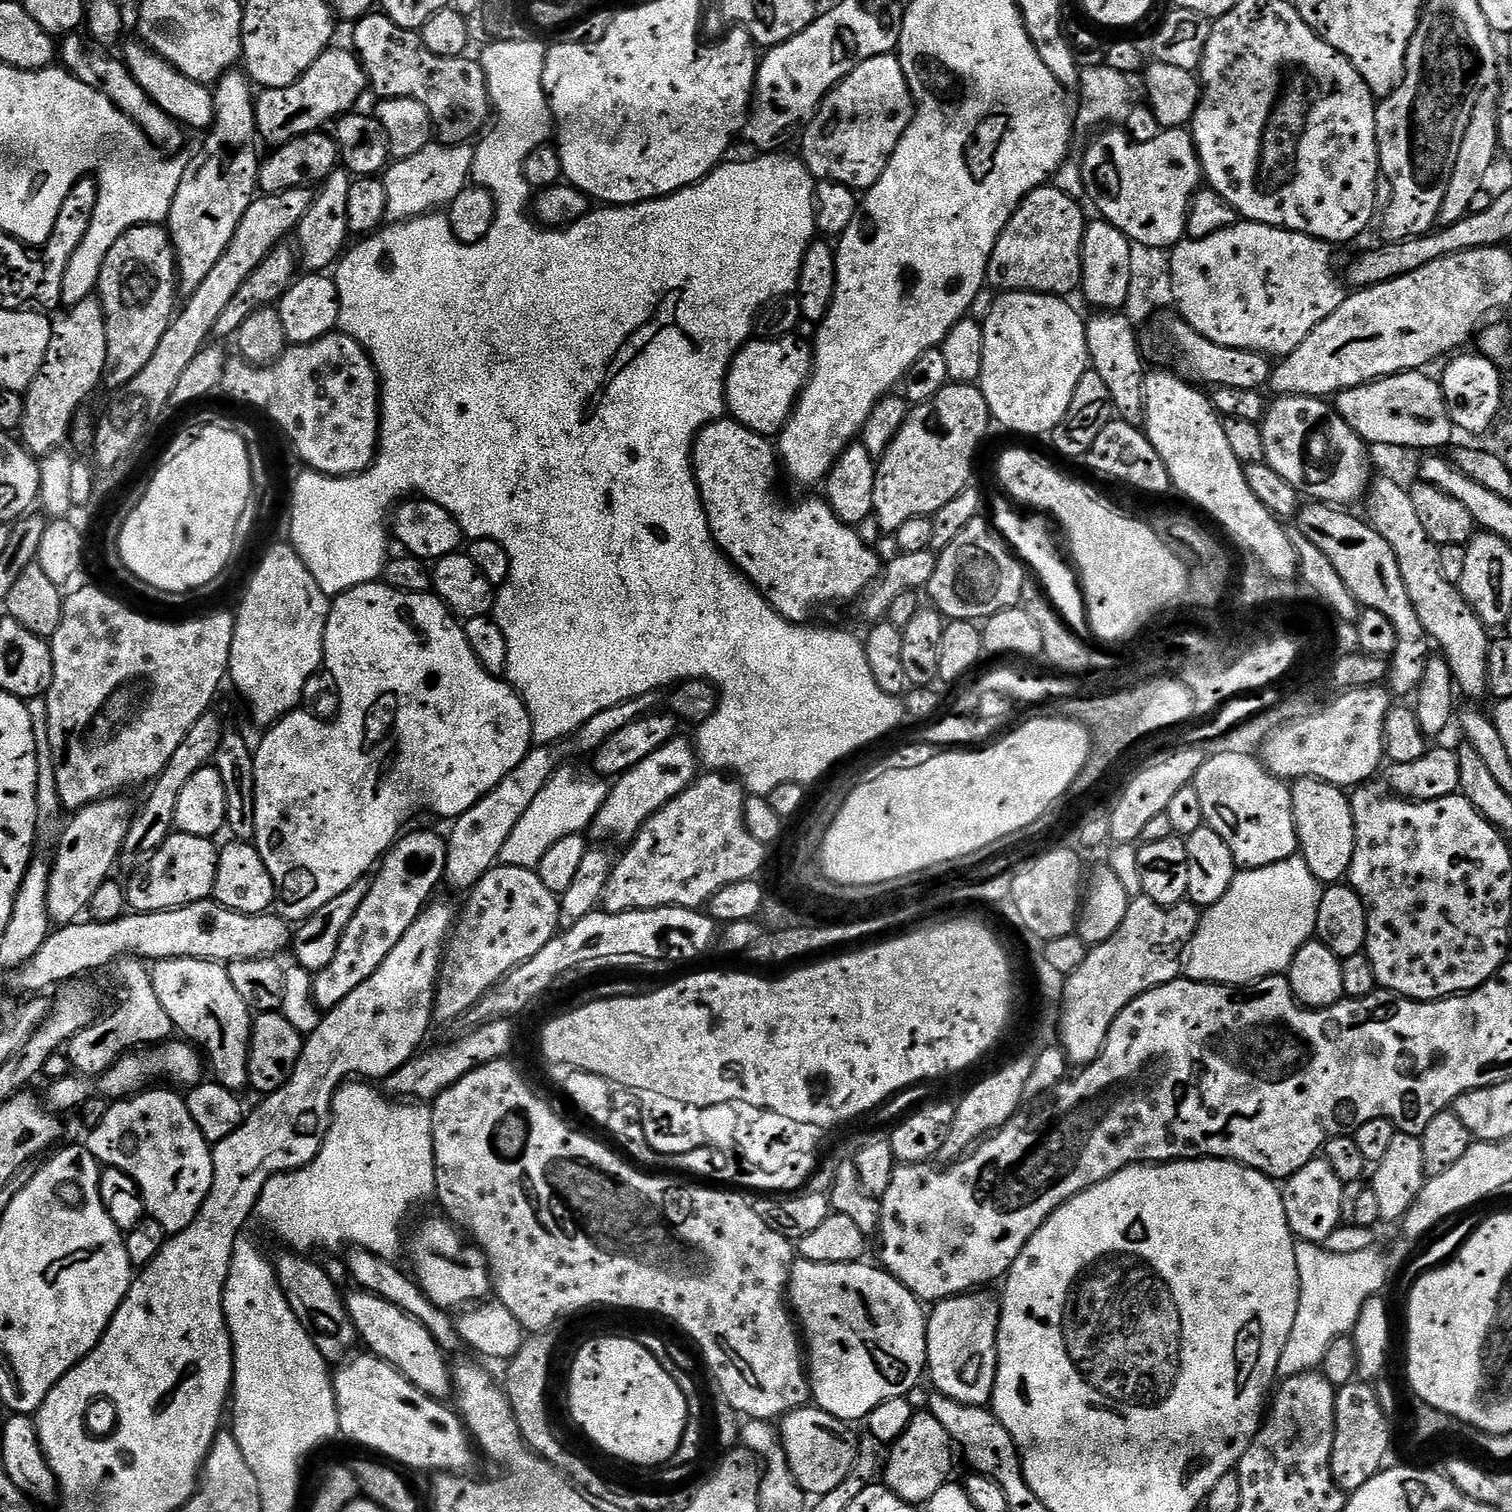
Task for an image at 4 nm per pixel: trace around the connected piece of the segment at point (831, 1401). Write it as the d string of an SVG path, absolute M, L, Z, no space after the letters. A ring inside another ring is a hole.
M803 1258L797 1259L792 1265L792 1279L789 1281L787 1299L790 1301L791 1311L794 1313L795 1319L798 1321L798 1328L802 1333L803 1343L806 1345L806 1371L810 1381L810 1396L814 1401L815 1407L820 1408L823 1412L834 1414L834 1418L838 1418L839 1420L846 1420L849 1422L857 1422L856 1420L863 1421L873 1410L875 1410L875 1408L882 1406L882 1402L893 1400L899 1396L907 1397L909 1394L912 1394L908 1392L914 1391L915 1388L919 1386L920 1379L925 1379L926 1376L926 1369L928 1367L928 1322L926 1319L926 1312L923 1312L923 1310L920 1309L923 1308L921 1301L917 1300L916 1295L914 1295L914 1293L901 1282L901 1280L895 1280L895 1278L883 1267L875 1267L876 1268L871 1268L871 1266L868 1265L868 1262L857 1262L854 1264L827 1264L826 1262L810 1262Z

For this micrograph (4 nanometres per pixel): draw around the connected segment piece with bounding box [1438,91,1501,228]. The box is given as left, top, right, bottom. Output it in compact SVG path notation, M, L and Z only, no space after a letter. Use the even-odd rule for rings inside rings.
M1481 91L1470 114L1470 126L1466 126L1466 135L1462 138L1462 147L1458 149L1458 158L1454 161L1454 170L1446 186L1446 198L1442 198L1438 221L1440 228L1449 228L1463 216L1469 215L1470 202L1478 191L1484 190L1485 173L1498 159L1500 151L1500 97L1495 91Z

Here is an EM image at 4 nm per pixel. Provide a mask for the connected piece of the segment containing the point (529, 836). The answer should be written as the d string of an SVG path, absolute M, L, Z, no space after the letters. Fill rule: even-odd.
M567 766L561 767L542 786L542 791L534 802L518 818L518 826L510 830L510 838L502 845L502 854L499 863L505 868L530 868L539 869L542 858L554 842L567 836L579 836L587 833L592 826L592 819L598 814L598 810L604 805L608 797L609 785L599 775L587 776L584 772L575 772Z

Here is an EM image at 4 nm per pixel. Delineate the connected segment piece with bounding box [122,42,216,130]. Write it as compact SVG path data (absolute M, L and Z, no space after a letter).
M135 43L125 46L122 59L130 74L134 74L138 86L142 86L142 90L146 90L148 97L165 114L181 125L189 124L190 127L201 128L201 130L211 128L212 121L216 118L216 107L212 101L213 89L186 78L186 74L182 74L170 62L166 62L166 58L153 52L147 44Z

